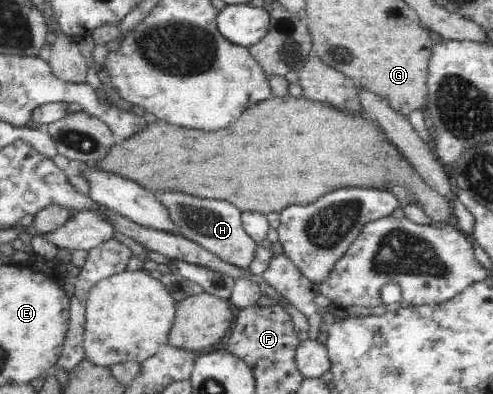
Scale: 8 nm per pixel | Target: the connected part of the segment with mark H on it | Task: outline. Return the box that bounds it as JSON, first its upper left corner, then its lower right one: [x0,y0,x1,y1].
[158,192,258,270]

